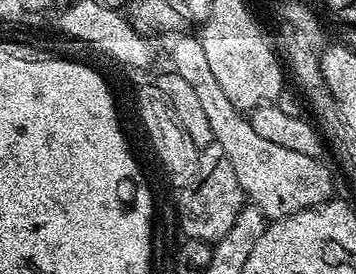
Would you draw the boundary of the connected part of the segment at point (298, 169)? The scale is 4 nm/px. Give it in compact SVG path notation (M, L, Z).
M179 33L170 46L173 73L184 76L184 81L196 91L212 128L214 140L220 144L220 148L224 148L228 160L232 160L232 168L236 172L236 180L240 180L243 195L268 220L287 218L296 212L307 210L309 206L329 202L335 193L334 178L325 166L325 161L322 158L304 156L304 152L292 152L292 148L283 148L280 144L272 144L272 140L264 140L264 136L259 136L252 128L249 117L243 116L232 104L232 100L224 96L220 84L216 84L216 76L208 64L201 37L194 35L193 38L186 33Z

